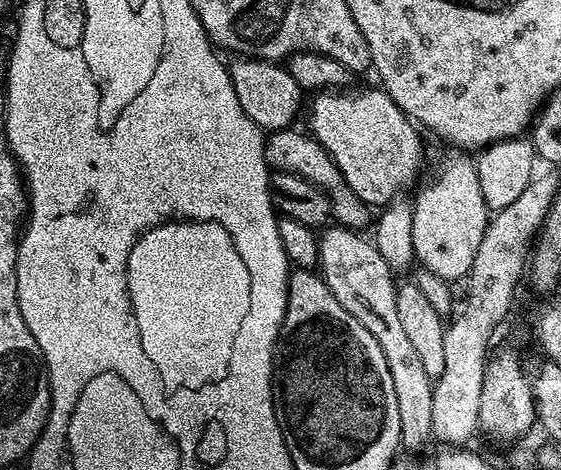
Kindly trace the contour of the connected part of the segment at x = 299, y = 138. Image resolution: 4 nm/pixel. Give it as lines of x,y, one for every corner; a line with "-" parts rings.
275,130
266,137
265,158
268,165
275,172
293,172
296,176
306,180
309,184
315,184
322,188
330,198
331,210
334,219
342,227
352,230
363,230
367,224
368,205
364,204
357,194
345,182
341,170
334,164
333,158
328,154
322,144
315,140
315,137
306,131
295,132
296,130

